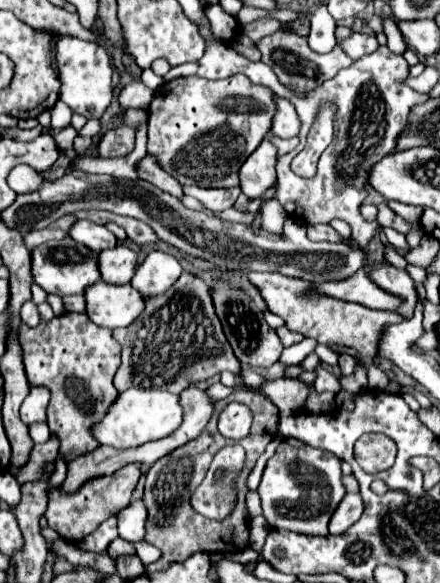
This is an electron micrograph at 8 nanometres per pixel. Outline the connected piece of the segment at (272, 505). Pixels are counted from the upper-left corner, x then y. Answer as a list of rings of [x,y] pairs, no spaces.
[[[283,439],[275,455],[267,461],[259,483],[263,517],[271,527],[281,527],[307,535],[329,535],[329,521],[345,497],[341,481],[341,461],[329,451],[313,449],[297,439]]]

